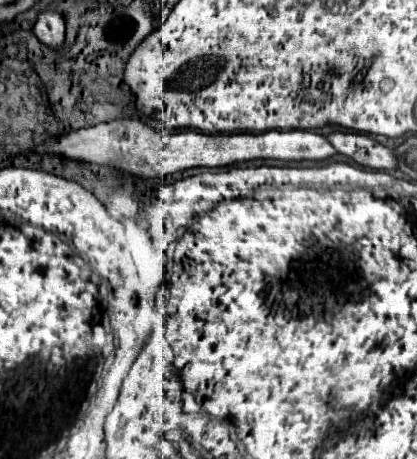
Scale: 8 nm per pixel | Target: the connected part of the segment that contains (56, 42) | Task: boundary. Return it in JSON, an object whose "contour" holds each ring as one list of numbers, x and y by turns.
{"contour":[[40,13,34,25,34,35,50,49,64,47,64,19,58,13]]}

